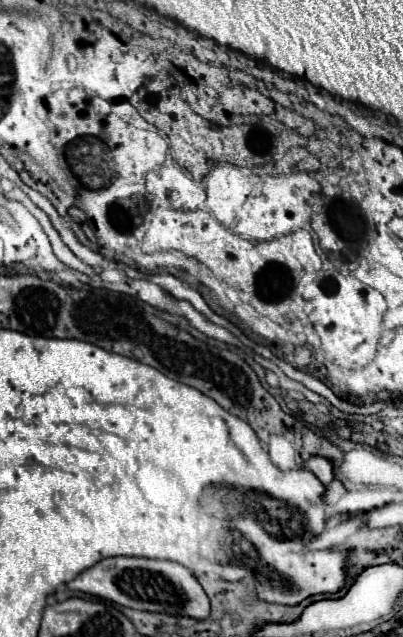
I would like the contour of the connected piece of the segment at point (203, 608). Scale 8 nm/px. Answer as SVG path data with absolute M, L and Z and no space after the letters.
M108 557L98 561L94 567L82 571L76 579L66 583L66 587L142 611L186 615L194 619L204 619L210 613L210 603L202 585L184 565L174 561L146 557Z

